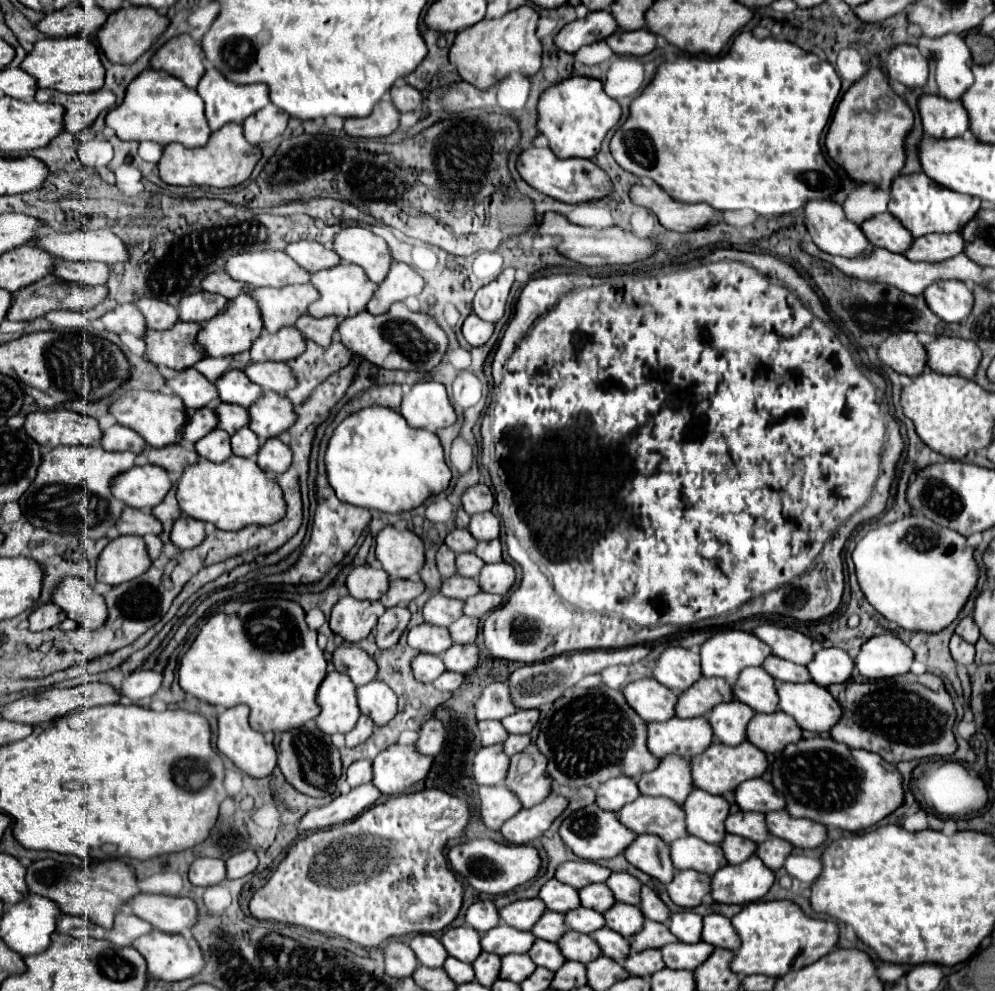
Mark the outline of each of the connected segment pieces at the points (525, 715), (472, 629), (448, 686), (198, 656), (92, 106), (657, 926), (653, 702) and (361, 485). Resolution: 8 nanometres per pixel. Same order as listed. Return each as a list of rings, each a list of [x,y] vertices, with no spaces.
[[[518,710],[502,720],[502,726],[510,734],[530,734],[538,720],[538,710]]]
[[[462,616],[460,620],[456,620],[448,626],[448,632],[456,644],[474,642],[476,634],[478,634],[478,620],[470,618],[470,616]]]
[[[444,672],[432,682],[432,686],[442,692],[454,692],[462,684],[462,680],[464,680],[464,676],[458,672]]]
[[[276,600],[276,630],[262,630],[258,636],[252,638],[252,636],[250,636],[252,632],[250,632],[250,628],[248,628],[248,622],[252,620],[254,614],[260,614],[260,612],[268,614],[268,608],[258,606],[258,602],[248,602],[248,604],[242,606],[242,610],[240,610],[238,614],[224,614],[224,612],[212,614],[212,616],[206,620],[206,624],[202,626],[202,630],[200,630],[200,634],[196,636],[196,640],[192,642],[192,646],[188,648],[188,652],[182,656],[180,668],[178,668],[178,682],[180,682],[180,686],[182,686],[184,692],[188,692],[188,694],[192,694],[192,696],[196,696],[196,698],[200,698],[200,700],[204,700],[204,702],[208,702],[208,704],[216,704],[216,706],[222,706],[222,708],[246,704],[246,706],[250,708],[250,726],[252,726],[254,730],[258,730],[258,732],[286,732],[288,728],[298,728],[300,724],[304,724],[304,722],[308,722],[308,720],[312,720],[312,718],[318,716],[320,708],[318,708],[318,704],[316,704],[314,698],[316,698],[316,690],[318,690],[320,682],[322,682],[324,676],[326,676],[326,656],[324,656],[324,652],[318,648],[318,644],[316,644],[316,630],[310,630],[310,628],[308,628],[308,624],[306,624],[306,620],[304,620],[306,614],[304,614],[304,610],[302,610],[302,606],[300,606],[298,602],[294,602],[294,600]]]
[[[100,88],[88,94],[66,94],[58,90],[38,90],[38,102],[56,102],[66,108],[64,128],[72,134],[78,134],[86,126],[90,126],[100,112],[110,110],[116,104],[116,96],[108,88]]]
[[[644,920],[644,926],[640,932],[636,932],[630,938],[632,952],[638,952],[640,948],[662,948],[664,944],[676,942],[672,932],[668,932],[668,926],[654,920]]]
[[[654,678],[630,682],[626,688],[622,688],[622,694],[644,722],[646,720],[670,720],[674,716],[676,692],[664,688]]]
[[[368,406],[346,416],[326,446],[326,474],[342,502],[380,512],[406,512],[450,484],[450,468],[434,432],[412,428],[396,410]]]

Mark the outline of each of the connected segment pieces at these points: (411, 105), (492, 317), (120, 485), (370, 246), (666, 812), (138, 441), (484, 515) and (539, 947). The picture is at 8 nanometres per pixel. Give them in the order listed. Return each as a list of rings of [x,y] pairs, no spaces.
[[[394,86],[390,90],[390,100],[400,112],[414,112],[420,110],[422,106],[422,94],[412,86],[402,86],[402,88]]]
[[[506,268],[494,282],[482,286],[474,296],[472,304],[474,314],[486,322],[496,324],[506,312],[506,300],[512,282],[514,282],[514,268]]]
[[[154,464],[134,466],[124,474],[118,474],[112,480],[112,496],[126,506],[150,510],[162,502],[172,482],[164,468],[156,468]]]
[[[360,226],[340,230],[334,236],[334,252],[340,260],[362,266],[366,276],[376,284],[384,280],[392,262],[386,242]]]
[[[640,794],[634,802],[622,806],[618,820],[636,834],[656,834],[666,844],[686,836],[684,810],[664,796],[644,796]]]
[[[120,424],[104,430],[100,444],[104,446],[104,450],[130,450],[134,454],[140,454],[140,448],[146,448],[146,442],[134,430]]]
[[[480,512],[472,516],[468,532],[476,540],[492,540],[492,538],[498,538],[500,534],[500,522],[492,512]]]
[[[536,940],[532,944],[532,948],[528,950],[528,956],[536,966],[544,966],[552,972],[556,972],[556,968],[560,968],[560,964],[564,964],[564,956],[560,956],[560,950],[556,948],[554,942]]]

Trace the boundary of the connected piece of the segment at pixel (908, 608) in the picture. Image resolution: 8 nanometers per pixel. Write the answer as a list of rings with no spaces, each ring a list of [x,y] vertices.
[[[906,516],[868,530],[852,552],[866,600],[904,630],[938,632],[964,608],[978,582],[978,566],[966,538],[924,516]]]

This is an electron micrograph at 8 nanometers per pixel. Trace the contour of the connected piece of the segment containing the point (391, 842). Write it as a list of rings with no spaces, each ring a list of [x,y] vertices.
[[[436,788],[434,790],[404,792],[404,794],[390,796],[386,802],[370,806],[366,812],[362,812],[352,822],[334,826],[330,830],[318,830],[318,832],[298,840],[288,850],[286,858],[280,862],[280,866],[276,868],[276,872],[272,874],[268,884],[254,892],[254,896],[250,900],[250,912],[258,920],[274,920],[274,922],[284,922],[284,924],[298,924],[298,926],[304,926],[304,928],[310,928],[310,930],[322,932],[322,934],[334,932],[336,936],[348,938],[348,940],[352,940],[352,942],[356,942],[360,946],[366,946],[366,948],[378,946],[384,940],[390,940],[390,938],[396,938],[396,936],[404,936],[404,934],[432,934],[432,932],[440,932],[458,916],[458,910],[462,906],[462,894],[464,894],[464,888],[462,888],[460,880],[454,876],[454,872],[446,864],[442,848],[444,848],[446,840],[462,836],[462,832],[464,832],[464,828],[468,824],[468,818],[470,818],[470,810],[468,810],[468,804],[464,800],[460,800],[456,796],[450,796],[446,792],[440,792]]]

